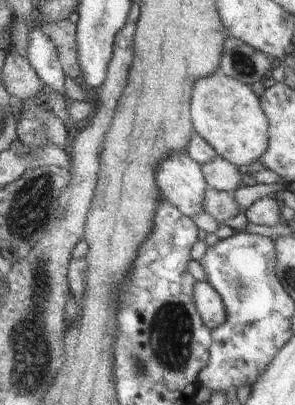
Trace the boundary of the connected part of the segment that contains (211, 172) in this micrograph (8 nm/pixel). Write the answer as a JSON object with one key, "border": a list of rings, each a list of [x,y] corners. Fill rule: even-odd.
{"border":[[[220,155],[213,157],[211,160],[200,165],[203,169],[204,179],[208,186],[212,186],[220,191],[234,193],[241,184],[242,169],[231,164]]]}

